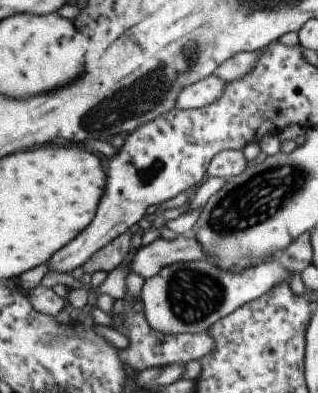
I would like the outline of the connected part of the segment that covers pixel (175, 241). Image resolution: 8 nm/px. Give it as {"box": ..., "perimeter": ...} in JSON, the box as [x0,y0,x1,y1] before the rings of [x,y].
{"box":[127,234,206,281],"perimeter":[[[177,234],[173,239],[155,238],[137,249],[127,272],[141,275],[144,281],[154,276],[163,266],[177,262],[190,262],[206,257],[197,238]]]}

